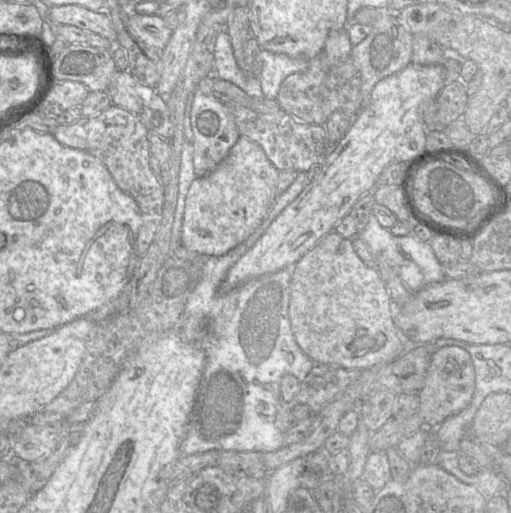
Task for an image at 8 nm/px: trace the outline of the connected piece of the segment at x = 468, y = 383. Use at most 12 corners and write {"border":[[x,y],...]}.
{"border":[[433,351],[418,412],[436,428],[475,392],[470,354]]}

